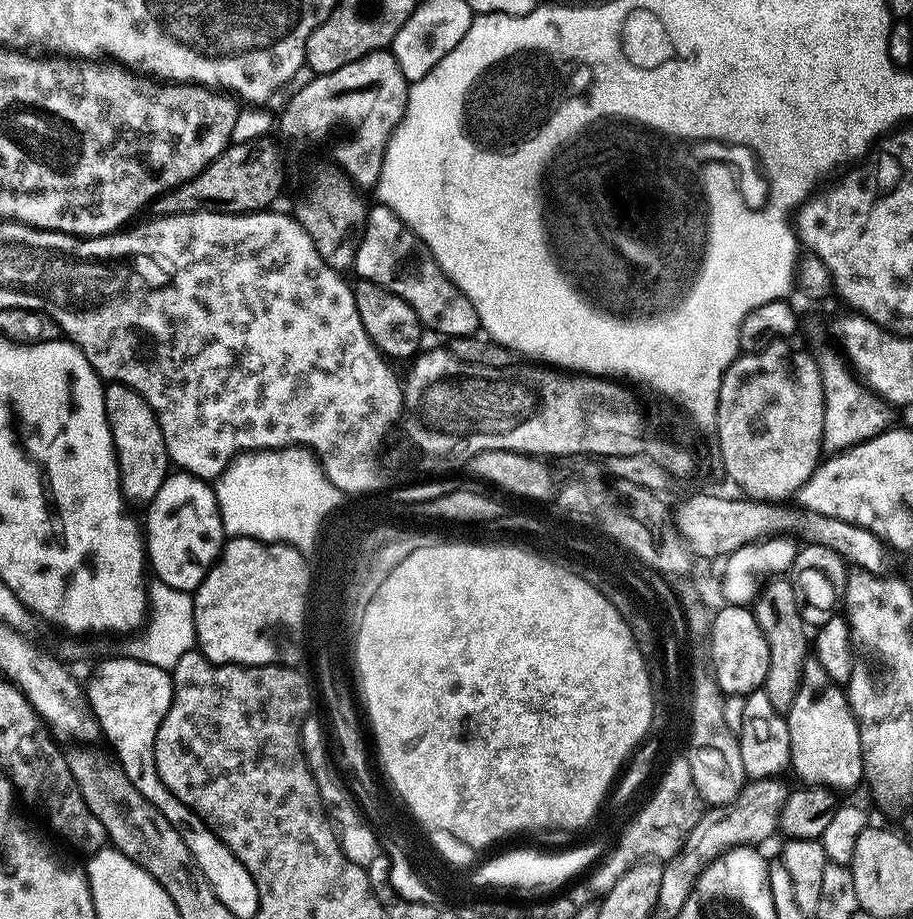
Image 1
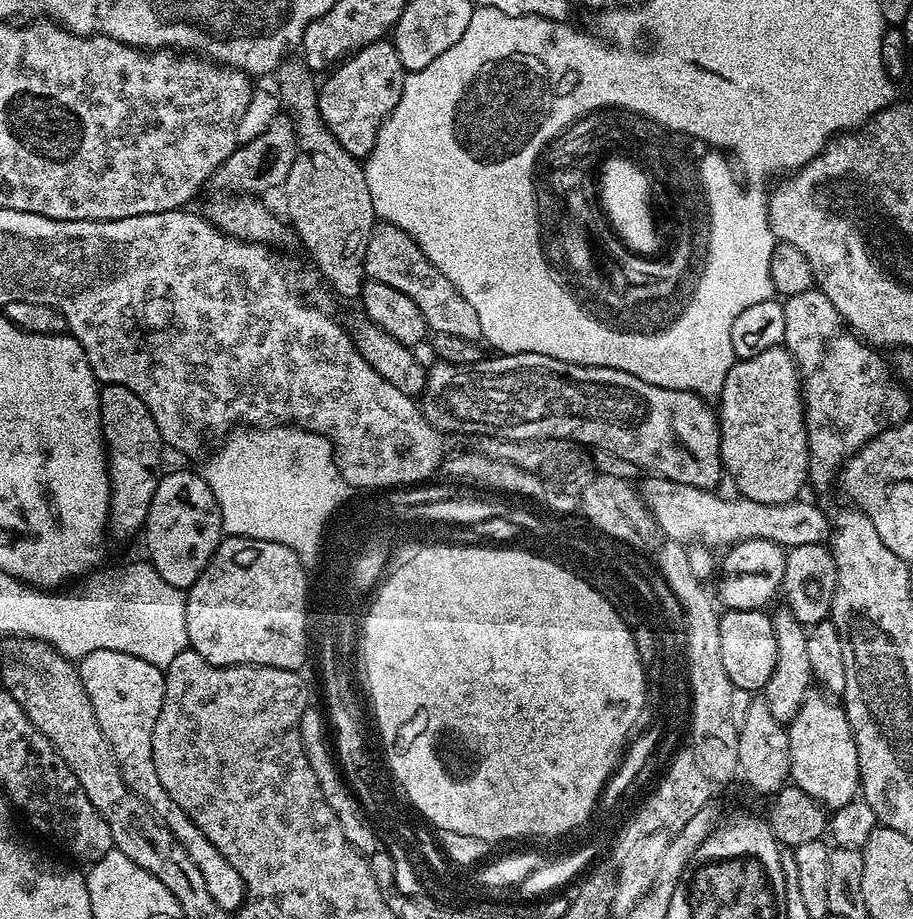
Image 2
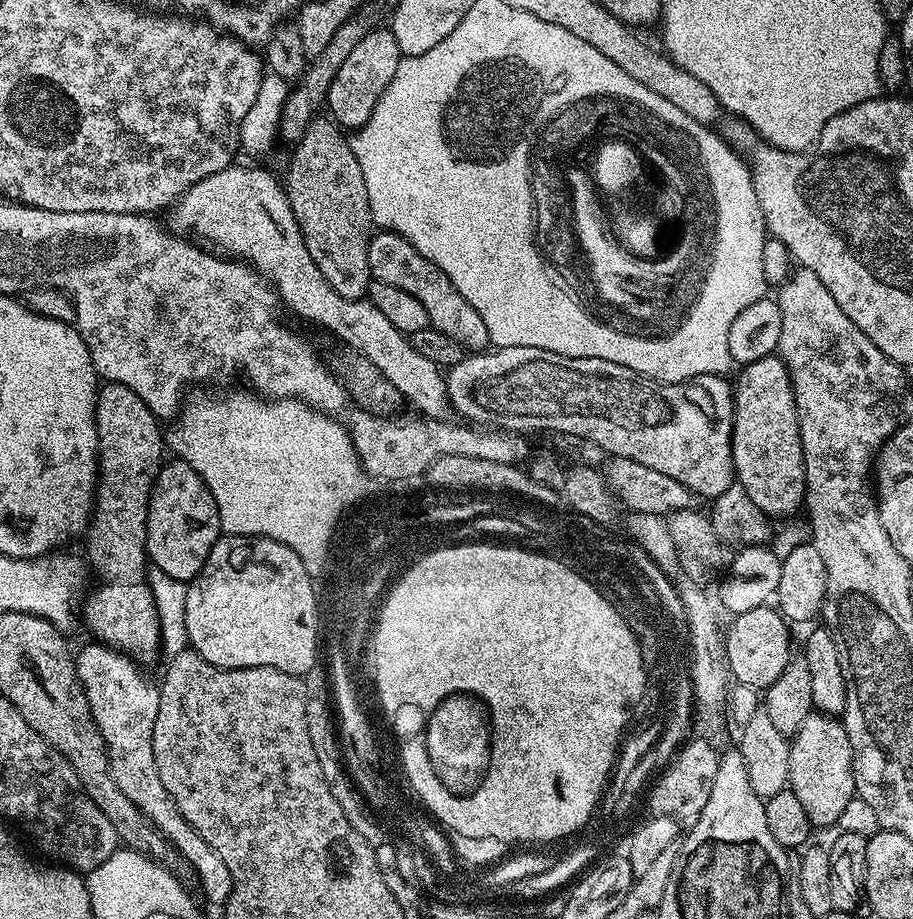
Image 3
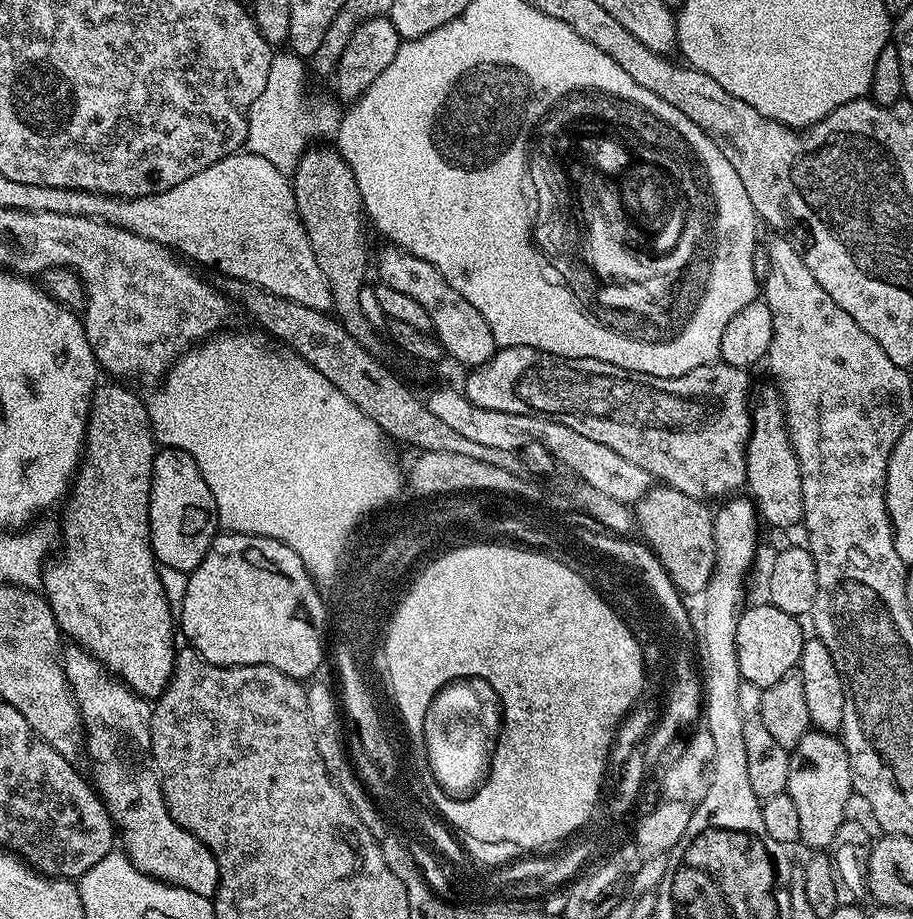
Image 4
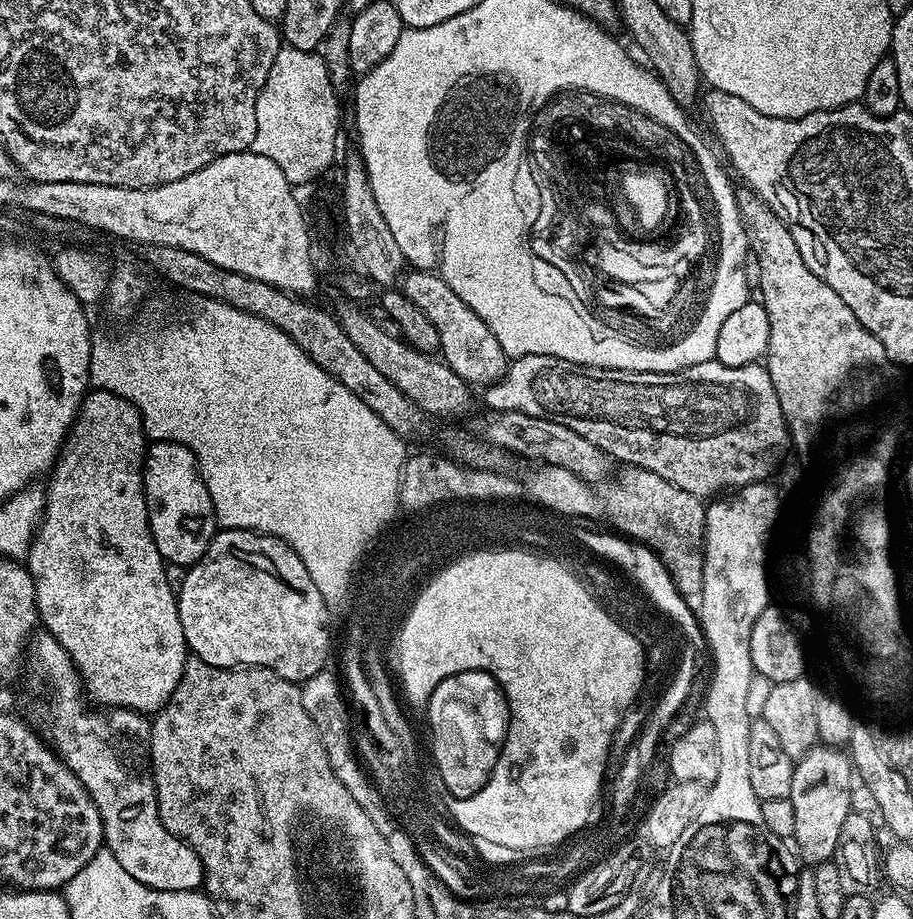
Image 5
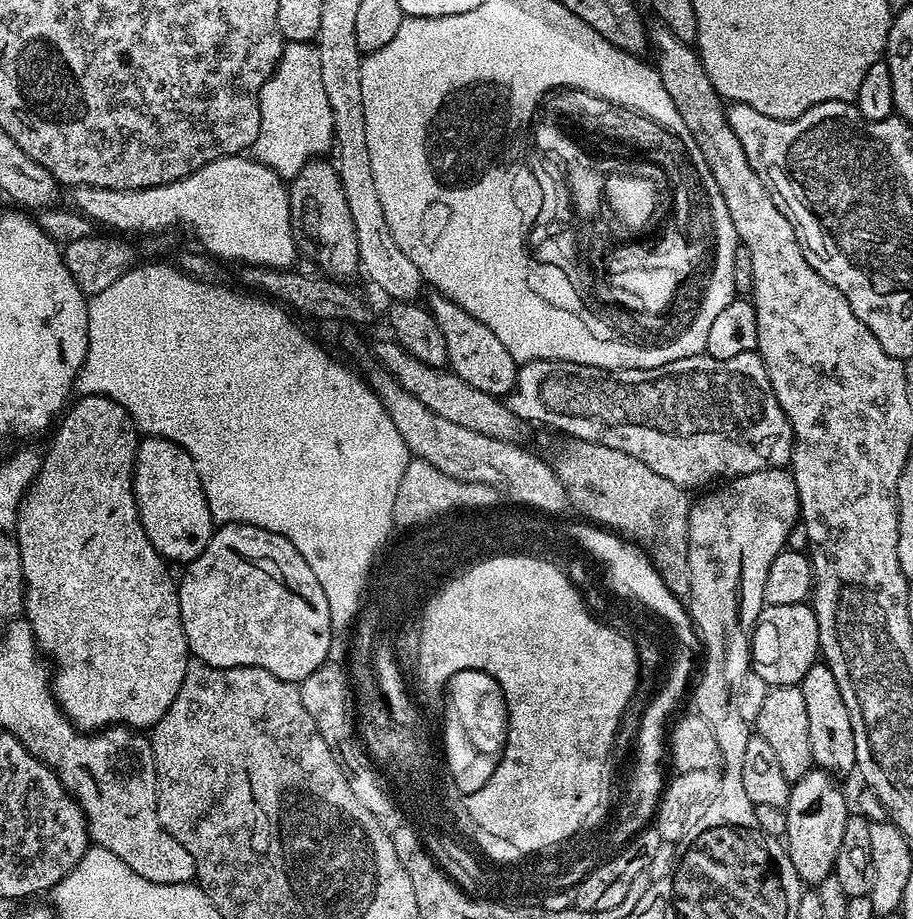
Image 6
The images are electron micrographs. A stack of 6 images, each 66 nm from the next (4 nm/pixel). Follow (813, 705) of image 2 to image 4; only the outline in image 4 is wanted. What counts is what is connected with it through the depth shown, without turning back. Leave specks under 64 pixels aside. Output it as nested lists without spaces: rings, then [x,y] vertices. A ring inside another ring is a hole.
[[[809,730],[798,742],[798,746],[791,753],[791,757],[787,793],[788,797],[794,802],[794,807],[798,809],[799,843],[812,848],[808,850],[831,849],[834,842],[834,834],[838,834],[838,826],[842,826],[842,822],[845,820],[846,798],[850,798],[854,791],[852,787],[852,767],[844,749],[843,739],[831,732]]]

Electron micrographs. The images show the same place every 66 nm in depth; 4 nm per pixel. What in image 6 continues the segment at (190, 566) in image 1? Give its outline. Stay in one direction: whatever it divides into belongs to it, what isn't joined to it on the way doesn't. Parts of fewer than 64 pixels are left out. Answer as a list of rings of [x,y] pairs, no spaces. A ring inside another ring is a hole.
[[[161,436],[141,439],[136,445],[136,467],[132,474],[132,493],[136,495],[142,530],[146,530],[146,538],[150,538],[154,550],[159,556],[163,556],[165,561],[191,562],[199,558],[202,550],[206,550],[214,531],[214,521],[210,514],[210,506],[204,497],[196,463],[190,458],[190,454],[186,454],[186,450],[182,450],[177,444]]]

